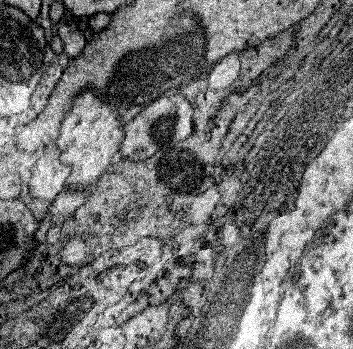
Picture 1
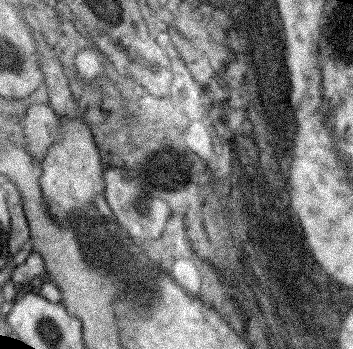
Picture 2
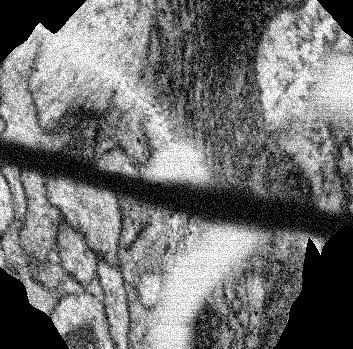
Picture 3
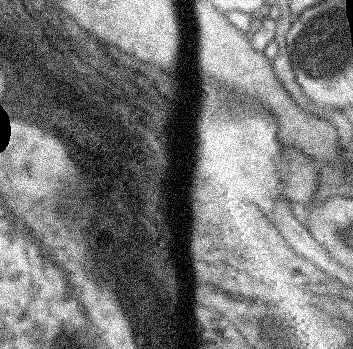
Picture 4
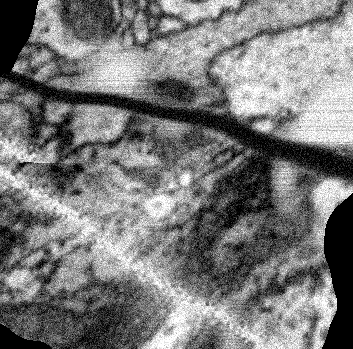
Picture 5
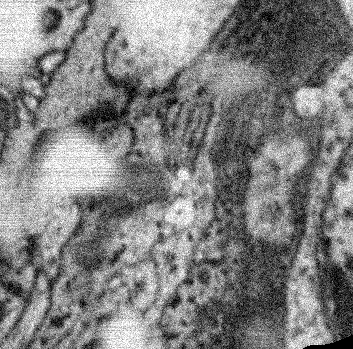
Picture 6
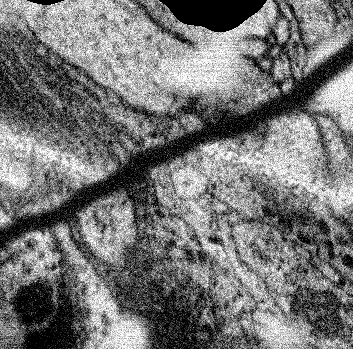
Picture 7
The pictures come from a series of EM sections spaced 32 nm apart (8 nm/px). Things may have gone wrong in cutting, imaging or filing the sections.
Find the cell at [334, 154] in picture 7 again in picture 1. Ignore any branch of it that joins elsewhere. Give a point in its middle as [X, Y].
[48, 176]

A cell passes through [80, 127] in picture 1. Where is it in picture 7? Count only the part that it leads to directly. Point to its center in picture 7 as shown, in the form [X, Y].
[294, 141]

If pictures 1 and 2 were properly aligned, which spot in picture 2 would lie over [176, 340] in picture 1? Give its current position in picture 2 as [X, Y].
[230, 26]

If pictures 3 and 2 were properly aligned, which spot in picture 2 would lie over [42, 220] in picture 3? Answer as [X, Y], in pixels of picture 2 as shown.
[23, 171]

